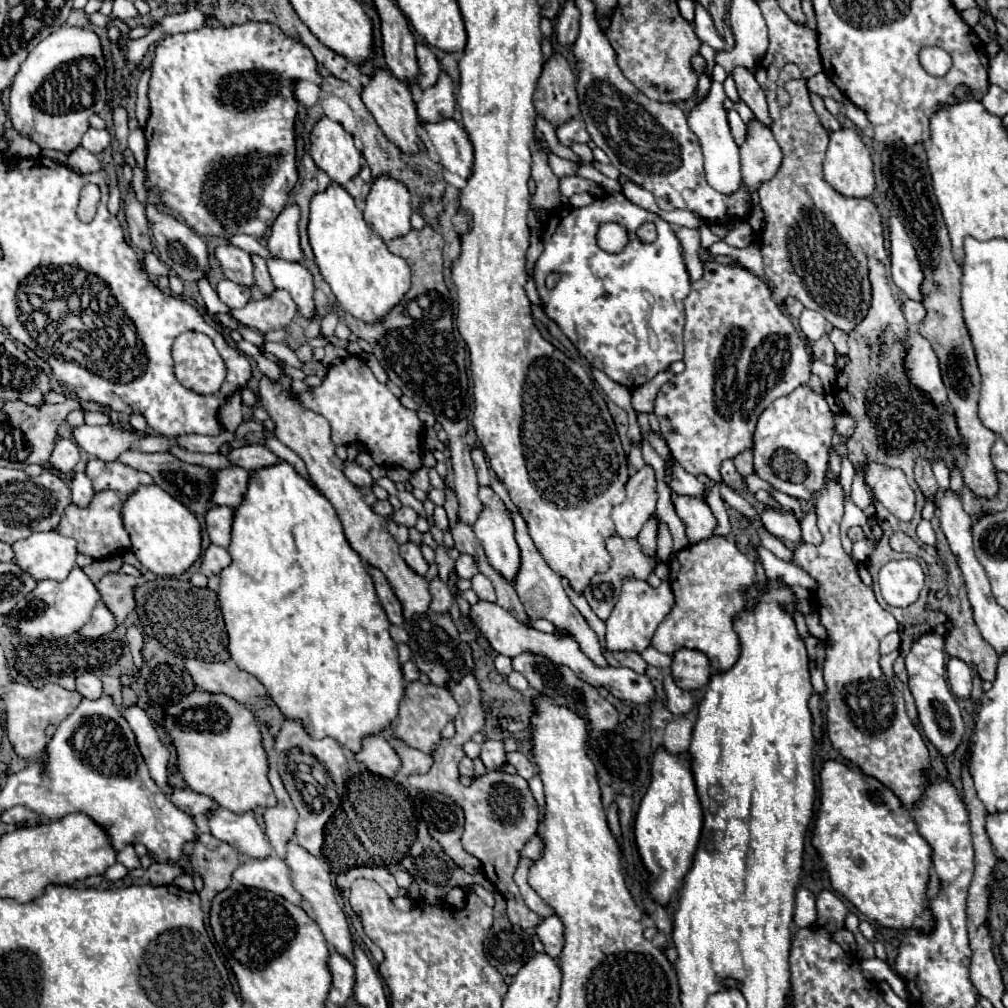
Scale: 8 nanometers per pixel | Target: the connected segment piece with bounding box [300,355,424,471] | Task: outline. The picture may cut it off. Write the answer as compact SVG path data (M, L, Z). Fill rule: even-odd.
M350 355L330 365L322 385L312 387L300 395L304 409L320 413L328 419L332 429L332 443L350 445L354 437L368 447L378 465L402 465L408 471L420 467L420 435L424 431L416 411L406 409L400 399L380 383L364 359Z

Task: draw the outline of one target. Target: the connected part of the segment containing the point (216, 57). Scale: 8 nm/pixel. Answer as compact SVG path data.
M246 21L242 25L230 27L204 27L190 33L176 33L168 35L156 45L156 53L152 59L152 79L150 79L150 119L144 127L148 155L146 155L146 179L144 187L156 193L172 213L176 213L182 221L188 223L198 235L212 235L218 239L230 239L232 235L252 235L256 239L266 237L270 227L274 225L276 217L288 203L288 195L292 187L298 183L298 169L296 169L296 141L294 141L294 121L298 115L298 99L296 99L296 83L298 81L312 81L322 87L322 75L318 71L316 59L312 51L296 37L286 35L274 23L260 23L260 21Z

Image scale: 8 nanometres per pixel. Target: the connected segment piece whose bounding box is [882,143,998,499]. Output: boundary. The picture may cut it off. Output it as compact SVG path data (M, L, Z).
M892 143L886 145L882 151L882 171L884 171L884 187L886 193L894 205L894 211L898 213L902 225L906 227L906 233L910 235L912 243L916 245L918 257L922 261L924 271L924 307L928 311L926 321L920 329L920 333L930 339L934 351L940 357L940 369L944 383L948 387L948 399L950 407L956 415L956 423L960 429L960 435L966 443L966 465L964 465L964 485L978 497L994 499L998 493L998 477L996 467L990 459L990 449L996 441L996 433L982 425L978 417L978 395L980 395L980 373L972 349L972 341L968 335L968 329L962 319L962 307L960 307L960 275L962 269L956 263L946 225L942 221L942 213L932 189L932 179L926 163L926 151L922 143L916 145L904 145L904 143Z

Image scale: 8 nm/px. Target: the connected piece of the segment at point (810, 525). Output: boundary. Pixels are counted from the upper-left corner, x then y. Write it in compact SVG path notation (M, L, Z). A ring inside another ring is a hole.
M816 511L806 513L806 517L800 521L802 525L802 539L812 545L820 545L820 531L816 527Z

